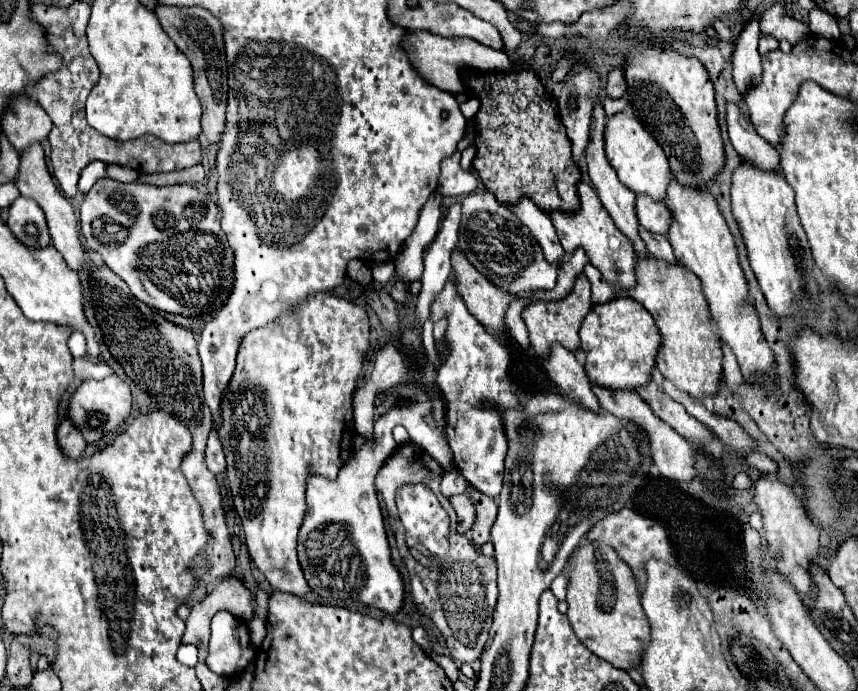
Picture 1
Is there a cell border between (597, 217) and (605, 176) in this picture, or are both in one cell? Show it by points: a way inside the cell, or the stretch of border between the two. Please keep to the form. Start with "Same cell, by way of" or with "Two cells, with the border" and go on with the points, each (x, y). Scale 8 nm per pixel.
Two cells, with the border (593, 187), (603, 208), (613, 219), (615, 226), (633, 245), (636, 259)

